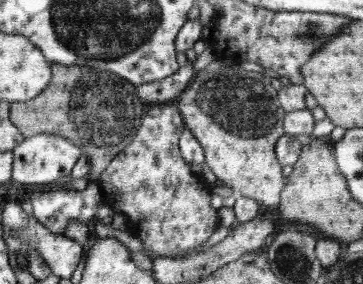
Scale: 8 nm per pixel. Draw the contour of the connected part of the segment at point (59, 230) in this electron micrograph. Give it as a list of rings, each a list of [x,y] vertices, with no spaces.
[[[90,181],[84,191],[35,192],[30,195],[32,210],[50,233],[64,235],[72,221],[92,223],[97,219],[98,203],[103,201],[100,184]]]

